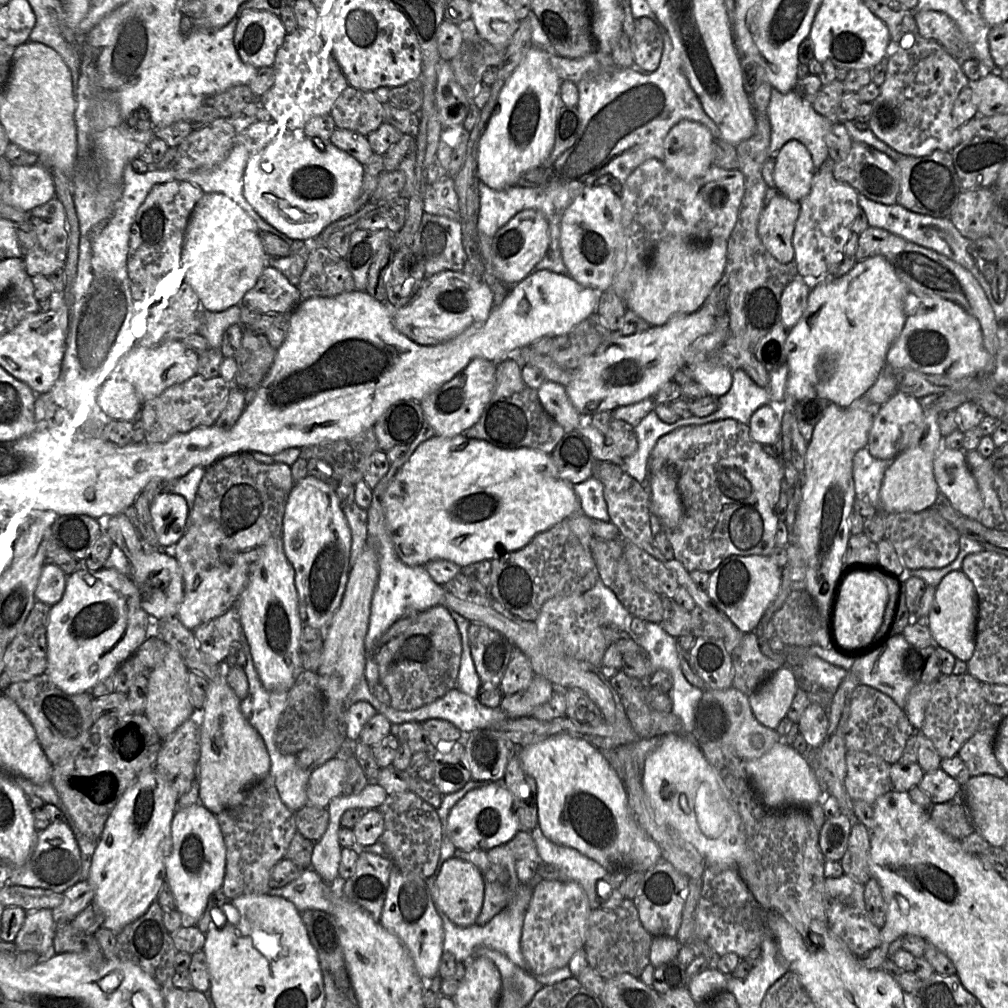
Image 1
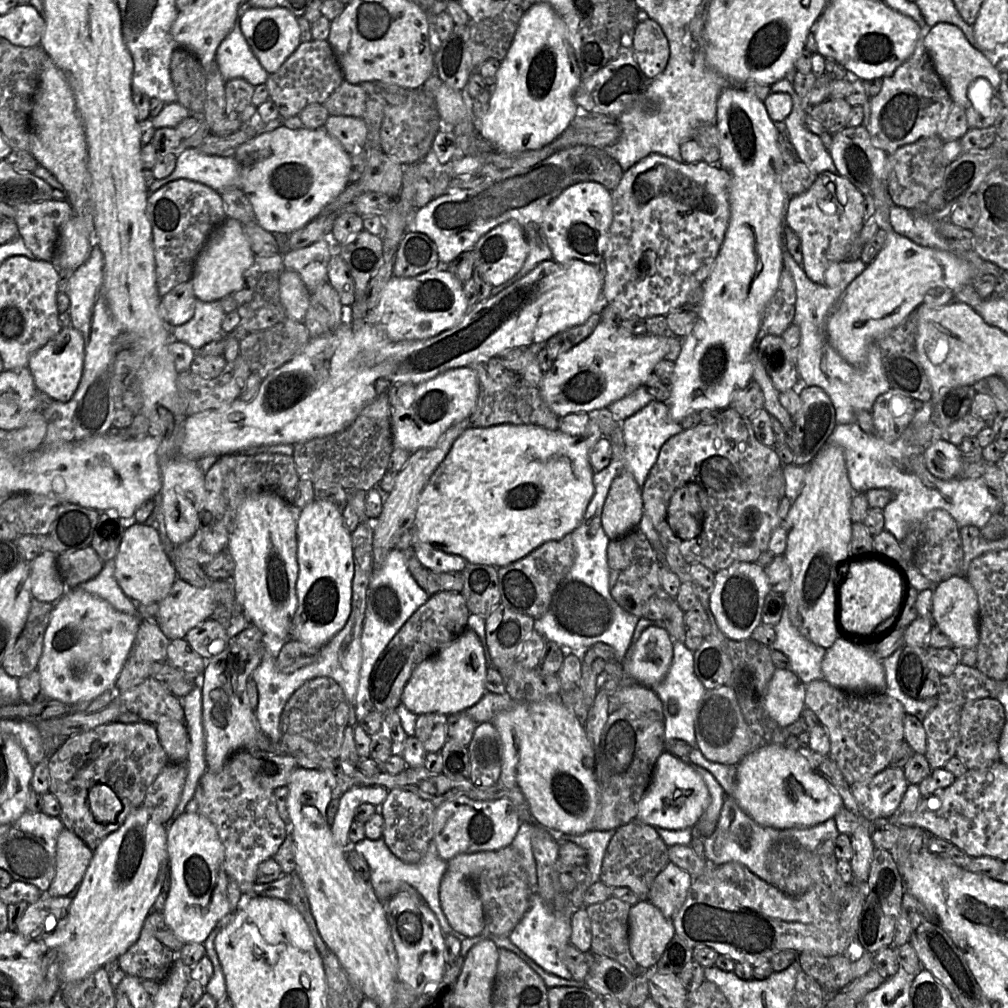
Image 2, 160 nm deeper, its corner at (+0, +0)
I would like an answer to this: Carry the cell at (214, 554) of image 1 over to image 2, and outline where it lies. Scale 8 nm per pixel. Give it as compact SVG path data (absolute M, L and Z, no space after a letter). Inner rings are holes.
M177 577L169 594L158 605L157 623L165 636L174 640L185 638L190 629L211 618L218 604L211 589L198 588Z

